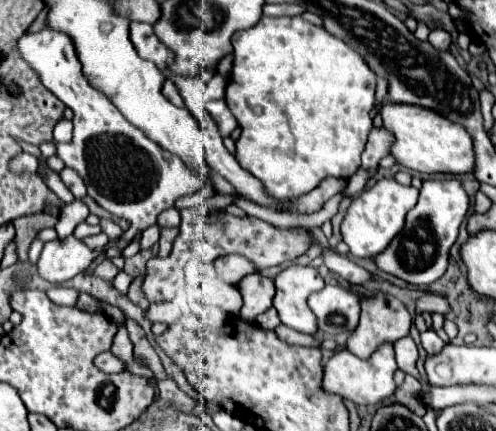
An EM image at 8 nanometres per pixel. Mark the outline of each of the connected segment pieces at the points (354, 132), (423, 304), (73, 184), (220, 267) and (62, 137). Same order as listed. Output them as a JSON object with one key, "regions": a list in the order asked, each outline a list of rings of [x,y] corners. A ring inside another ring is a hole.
{"regions":[[[[263,16],[253,28],[233,34],[233,50],[235,50],[235,62],[233,62],[231,76],[227,80],[225,100],[227,100],[229,110],[237,118],[237,122],[241,122],[241,136],[235,144],[235,158],[241,164],[241,168],[251,172],[257,180],[261,180],[263,188],[265,188],[265,194],[271,196],[273,200],[279,200],[279,202],[293,200],[293,198],[299,198],[299,196],[307,194],[309,190],[317,188],[321,184],[321,180],[325,180],[329,176],[351,178],[361,166],[361,154],[365,150],[367,134],[373,128],[373,120],[371,120],[369,114],[375,106],[375,72],[367,66],[367,62],[351,46],[347,46],[341,38],[329,34],[327,30],[323,30],[319,26],[313,26],[311,22],[303,20],[301,16],[295,16],[295,18],[287,18],[287,16],[269,18],[269,16]]],[[[423,294],[417,300],[417,312],[439,312],[445,316],[449,310],[449,302],[437,294]]],[[[65,168],[65,170],[61,172],[61,180],[63,180],[63,184],[73,192],[75,198],[85,198],[85,184],[81,182],[81,178],[77,178],[77,174],[73,174],[73,170]]],[[[227,254],[215,260],[215,270],[221,276],[221,280],[225,280],[227,284],[237,286],[241,282],[241,278],[245,278],[247,274],[257,272],[257,268],[253,266],[251,260],[247,260],[245,256],[239,254]]],[[[61,118],[55,128],[53,128],[53,138],[55,142],[67,142],[69,140],[69,120]]]]}

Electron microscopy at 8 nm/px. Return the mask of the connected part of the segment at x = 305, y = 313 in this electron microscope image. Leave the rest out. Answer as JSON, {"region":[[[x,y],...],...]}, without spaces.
{"region":[[[289,266],[275,278],[275,300],[273,306],[279,312],[279,318],[285,326],[303,332],[303,334],[315,334],[317,322],[315,314],[307,306],[309,294],[321,290],[325,282],[321,284],[321,274],[315,268],[303,268],[303,266]]]}

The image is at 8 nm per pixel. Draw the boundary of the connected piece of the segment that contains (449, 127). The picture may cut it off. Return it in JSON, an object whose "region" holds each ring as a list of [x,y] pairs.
{"region":[[[385,102],[381,116],[387,130],[395,134],[391,154],[397,158],[397,164],[422,174],[471,174],[475,170],[473,138],[461,124],[421,106],[393,102]]]}

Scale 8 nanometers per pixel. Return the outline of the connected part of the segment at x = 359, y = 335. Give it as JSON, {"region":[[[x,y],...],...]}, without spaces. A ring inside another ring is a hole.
{"region":[[[375,294],[373,298],[361,300],[361,320],[359,320],[359,326],[351,332],[351,336],[347,340],[347,350],[365,360],[381,344],[385,344],[385,342],[395,344],[399,338],[405,338],[409,334],[409,326],[411,326],[411,316],[397,298],[393,298],[389,294]]]}

